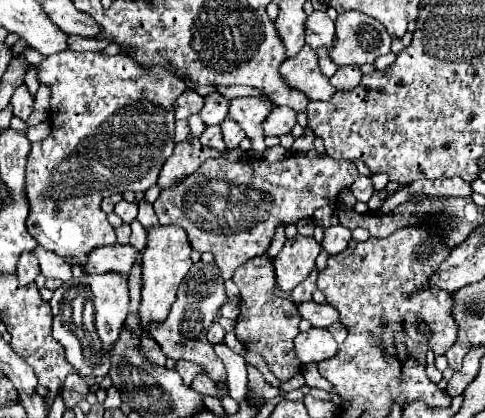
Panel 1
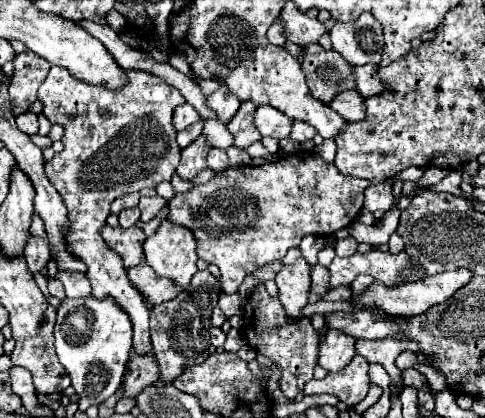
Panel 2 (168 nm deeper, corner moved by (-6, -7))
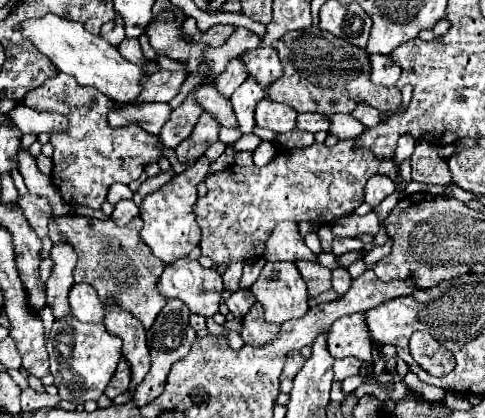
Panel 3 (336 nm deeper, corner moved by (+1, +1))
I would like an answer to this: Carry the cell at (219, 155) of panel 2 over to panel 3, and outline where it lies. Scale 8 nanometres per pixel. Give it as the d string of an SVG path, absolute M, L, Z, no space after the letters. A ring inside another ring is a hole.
M201 156L191 168L177 174L173 182L165 184L157 192L149 194L141 204L141 218L145 222L141 228L141 240L165 264L173 264L173 260L187 256L201 240L199 224L195 222L195 214L191 208L197 200L197 184L205 180L205 176L209 174L209 168L211 168L211 160L207 156Z

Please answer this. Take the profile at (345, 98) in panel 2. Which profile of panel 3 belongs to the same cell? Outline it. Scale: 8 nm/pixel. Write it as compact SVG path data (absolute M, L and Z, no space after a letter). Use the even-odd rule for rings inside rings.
M357 102L351 116L355 116L357 120L361 120L365 126L375 126L381 122L381 114L377 112L377 108L365 104L365 102Z

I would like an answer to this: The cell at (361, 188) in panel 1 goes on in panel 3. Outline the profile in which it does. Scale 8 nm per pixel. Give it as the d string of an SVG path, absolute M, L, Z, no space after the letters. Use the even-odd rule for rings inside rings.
M373 176L365 184L365 202L375 208L381 200L393 194L393 190L395 190L395 182L389 180L389 176Z

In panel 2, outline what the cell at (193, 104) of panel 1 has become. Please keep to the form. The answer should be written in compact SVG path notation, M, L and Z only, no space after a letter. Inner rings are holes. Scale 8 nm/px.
M182 104L180 108L174 110L174 116L172 116L172 126L174 130L184 130L186 126L194 124L196 120L200 120L198 112L190 106L190 104Z

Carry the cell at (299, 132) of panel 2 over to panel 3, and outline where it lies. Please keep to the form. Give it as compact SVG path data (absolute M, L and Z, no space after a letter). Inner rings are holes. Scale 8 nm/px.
M299 114L297 116L297 130L305 130L305 132L327 132L329 122L323 114Z

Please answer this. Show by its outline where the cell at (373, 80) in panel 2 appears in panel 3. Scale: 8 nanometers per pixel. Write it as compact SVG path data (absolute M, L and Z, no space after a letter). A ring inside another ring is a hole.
M371 54L369 56L371 62L371 82L379 84L379 86L395 86L395 82L399 80L401 68L397 64L393 64L389 60L389 56L379 56L379 54Z

